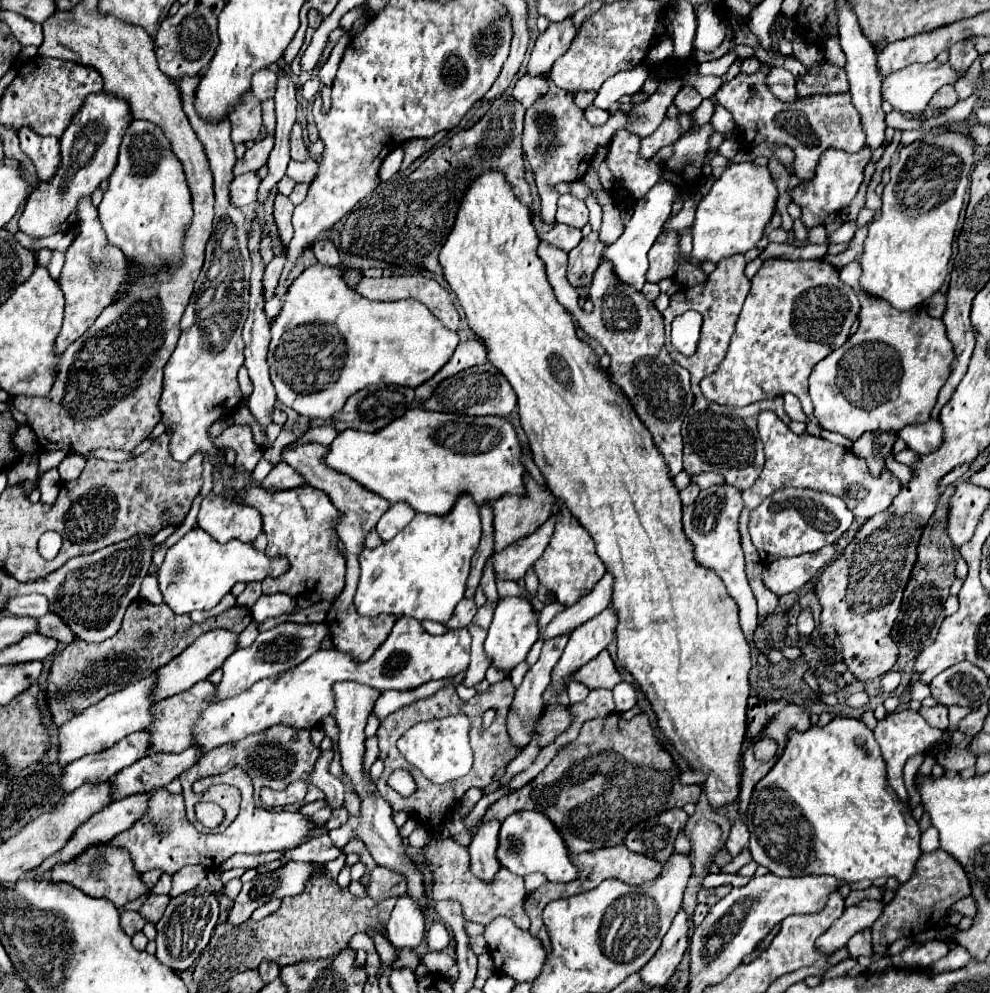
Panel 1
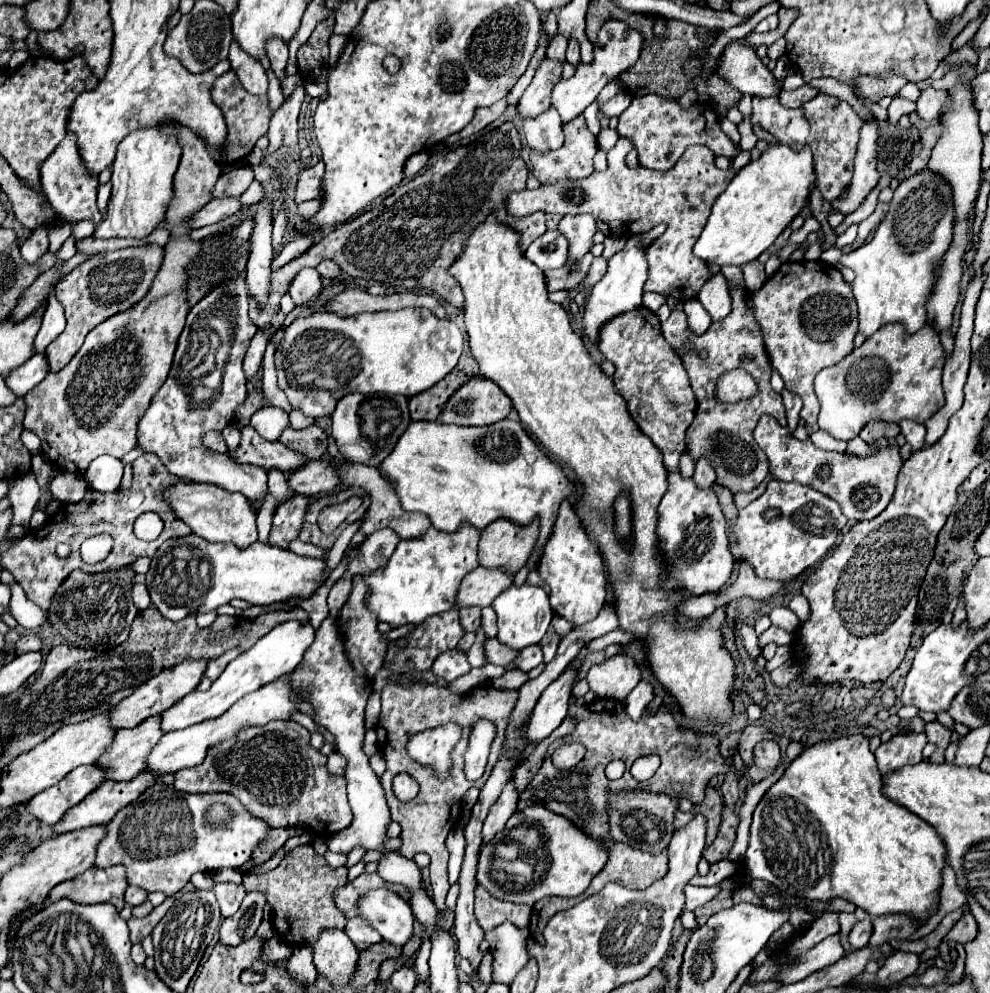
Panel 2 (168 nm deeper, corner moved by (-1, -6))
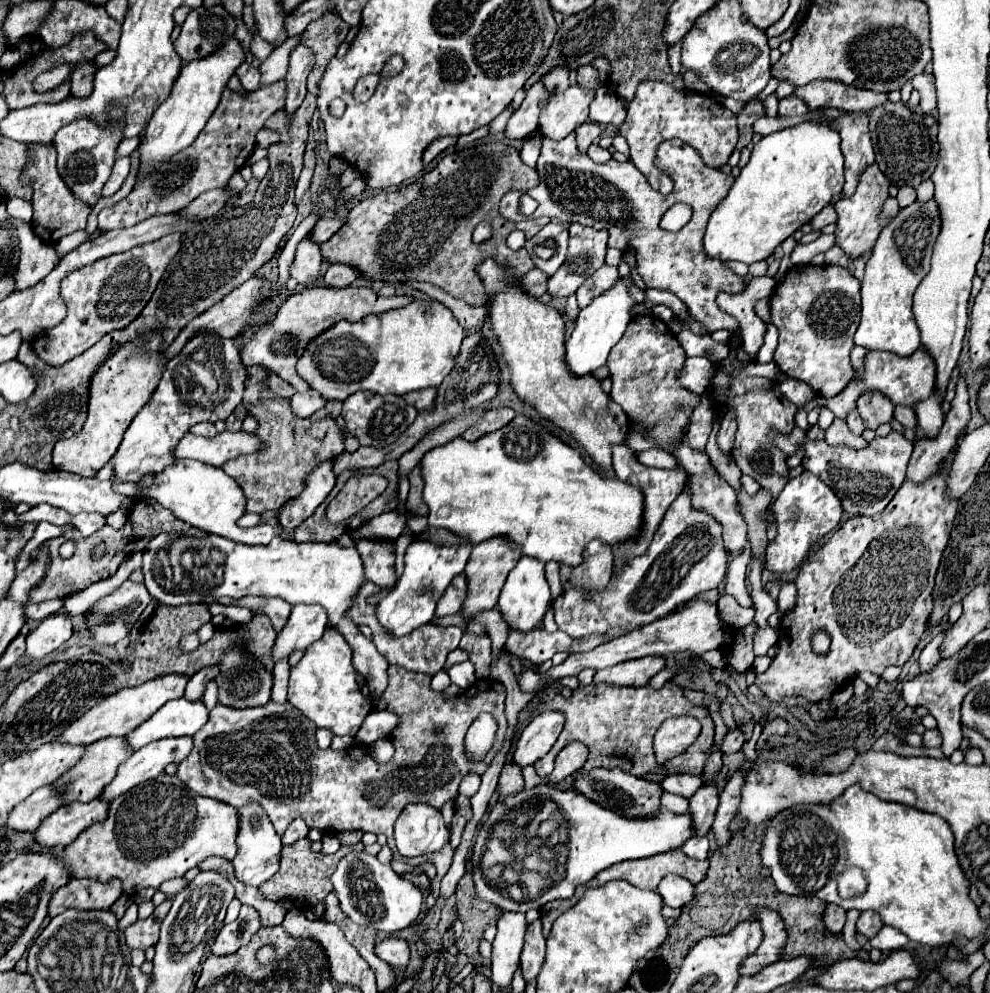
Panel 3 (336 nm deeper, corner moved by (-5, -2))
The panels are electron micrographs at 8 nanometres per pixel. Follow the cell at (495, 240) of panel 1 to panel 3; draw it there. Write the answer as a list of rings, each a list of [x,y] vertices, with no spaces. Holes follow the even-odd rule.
[[[493,258],[485,260],[477,274],[483,278],[485,290],[491,294],[491,310],[489,320],[493,324],[495,334],[499,336],[499,344],[503,348],[503,356],[511,368],[513,388],[515,392],[535,406],[535,410],[549,418],[553,424],[571,432],[571,436],[579,442],[579,446],[597,462],[601,468],[611,470],[611,446],[627,444],[629,420],[623,408],[619,408],[609,394],[601,390],[601,382],[587,376],[573,376],[565,366],[565,320],[563,316],[541,304],[537,298],[521,292],[519,284],[507,284],[505,268],[499,266]]]

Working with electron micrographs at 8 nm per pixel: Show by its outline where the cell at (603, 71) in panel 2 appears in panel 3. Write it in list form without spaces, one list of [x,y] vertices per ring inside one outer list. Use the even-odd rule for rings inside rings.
[[[569,86],[559,98],[549,98],[547,106],[539,116],[539,132],[551,140],[561,140],[569,136],[571,132],[575,132],[577,126],[587,122],[591,100],[593,100],[593,92],[583,92],[579,86]]]

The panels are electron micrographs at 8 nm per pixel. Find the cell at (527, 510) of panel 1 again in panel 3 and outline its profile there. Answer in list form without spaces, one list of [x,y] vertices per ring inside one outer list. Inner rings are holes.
[[[491,538],[487,542],[473,546],[473,552],[471,552],[467,566],[465,566],[465,572],[463,572],[467,578],[467,586],[469,586],[465,604],[461,608],[461,616],[465,620],[471,620],[477,614],[497,606],[497,596],[501,594],[501,588],[505,584],[505,576],[509,574],[509,568],[513,568],[513,564],[517,564],[519,558],[521,558],[521,552],[511,550],[507,540],[503,540],[503,538]]]

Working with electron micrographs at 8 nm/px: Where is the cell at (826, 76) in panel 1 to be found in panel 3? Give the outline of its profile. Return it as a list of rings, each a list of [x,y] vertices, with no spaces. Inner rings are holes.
[[[787,96],[783,100],[779,100],[779,116],[785,118],[785,116],[807,116],[809,108],[805,104],[801,104],[799,98],[795,96]]]

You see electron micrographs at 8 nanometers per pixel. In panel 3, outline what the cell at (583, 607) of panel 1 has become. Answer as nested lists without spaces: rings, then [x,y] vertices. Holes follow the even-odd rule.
[[[445,670],[437,672],[437,674],[433,676],[433,680],[431,680],[431,688],[433,688],[435,692],[443,692],[443,690],[449,688],[449,686],[451,686],[451,680],[449,680],[449,676],[447,676]]]

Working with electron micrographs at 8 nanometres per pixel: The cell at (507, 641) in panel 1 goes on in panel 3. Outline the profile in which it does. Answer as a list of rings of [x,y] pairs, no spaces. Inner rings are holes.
[[[523,556],[519,564],[509,572],[509,578],[499,596],[499,610],[505,616],[503,620],[509,624],[511,630],[519,630],[519,632],[533,630],[543,624],[543,614],[547,612],[549,602],[551,596],[549,596],[549,584],[545,580],[545,564],[529,556]]]

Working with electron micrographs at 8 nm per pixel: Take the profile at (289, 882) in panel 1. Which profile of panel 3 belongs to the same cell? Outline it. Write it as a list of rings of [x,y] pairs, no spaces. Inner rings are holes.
[[[241,906],[239,918],[231,924],[225,924],[221,928],[221,932],[217,934],[213,946],[211,946],[211,954],[213,956],[225,956],[225,954],[233,954],[237,952],[241,946],[245,946],[251,936],[261,928],[259,924],[259,914],[253,906]]]

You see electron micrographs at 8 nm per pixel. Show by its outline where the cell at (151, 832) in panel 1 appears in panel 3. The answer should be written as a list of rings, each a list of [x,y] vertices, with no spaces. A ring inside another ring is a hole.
[[[161,774],[153,780],[131,788],[109,804],[109,816],[103,822],[97,822],[83,830],[77,840],[65,846],[57,858],[69,868],[71,878],[91,878],[99,882],[107,882],[109,878],[119,878],[123,884],[123,892],[139,892],[147,886],[159,888],[161,882],[171,878],[181,878],[187,870],[197,866],[207,856],[221,856],[233,860],[237,854],[237,810],[225,802],[203,798],[191,792],[177,776]]]

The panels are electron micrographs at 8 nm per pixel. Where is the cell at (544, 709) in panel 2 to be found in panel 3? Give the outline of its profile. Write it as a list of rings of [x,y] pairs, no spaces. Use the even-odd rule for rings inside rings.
[[[543,712],[531,718],[527,728],[519,734],[517,746],[513,746],[513,754],[511,754],[513,762],[519,768],[525,768],[541,760],[555,744],[563,722],[565,716],[561,712]]]

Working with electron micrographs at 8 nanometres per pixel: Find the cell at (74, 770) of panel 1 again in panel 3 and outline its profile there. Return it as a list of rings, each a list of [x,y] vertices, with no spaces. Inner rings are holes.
[[[43,786],[35,790],[25,802],[13,808],[13,812],[5,822],[5,828],[15,832],[33,832],[43,818],[47,818],[51,812],[59,808],[59,804],[61,804],[59,796],[51,792],[49,786]]]

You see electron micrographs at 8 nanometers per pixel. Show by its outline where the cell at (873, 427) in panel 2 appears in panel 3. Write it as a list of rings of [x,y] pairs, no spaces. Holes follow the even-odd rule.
[[[865,390],[861,394],[861,398],[857,398],[857,410],[865,422],[865,428],[869,428],[869,430],[877,430],[877,426],[891,422],[893,408],[895,408],[895,404],[889,398],[881,396],[881,392]]]

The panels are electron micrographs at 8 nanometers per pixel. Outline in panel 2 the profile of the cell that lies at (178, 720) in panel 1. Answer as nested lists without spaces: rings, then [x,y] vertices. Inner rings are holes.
[[[161,714],[143,720],[137,728],[121,728],[97,764],[107,770],[107,778],[111,780],[133,780],[145,770],[147,756],[161,736]]]

